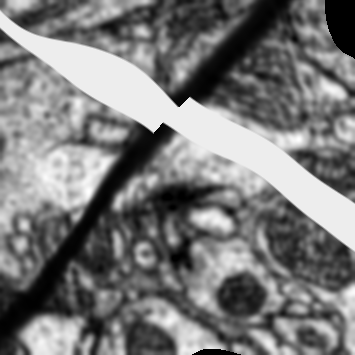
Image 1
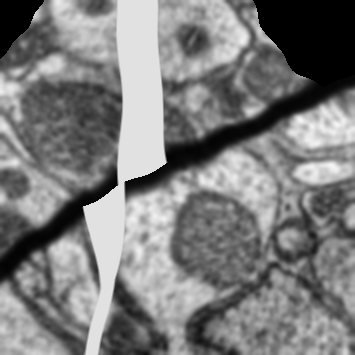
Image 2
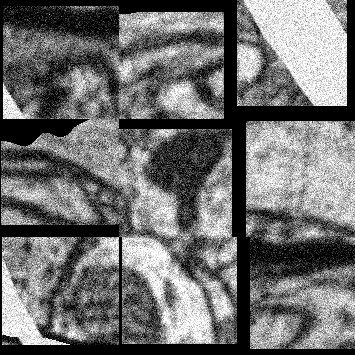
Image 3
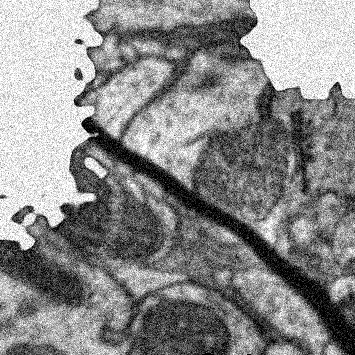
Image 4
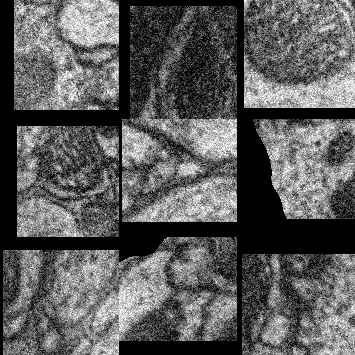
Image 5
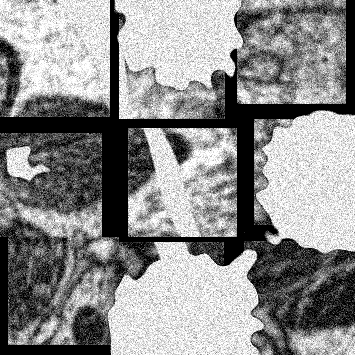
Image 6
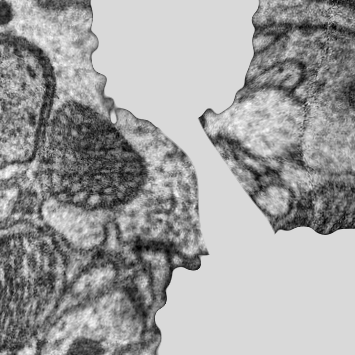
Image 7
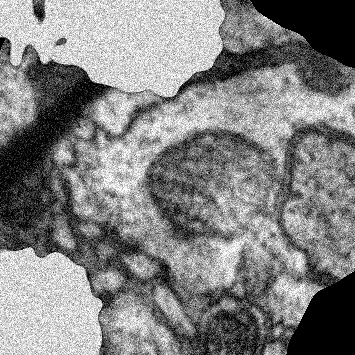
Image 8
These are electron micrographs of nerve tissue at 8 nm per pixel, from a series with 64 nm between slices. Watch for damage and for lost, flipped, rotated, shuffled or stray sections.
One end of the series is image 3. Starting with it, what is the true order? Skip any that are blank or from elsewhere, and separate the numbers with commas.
3, 2, 4, 5, 8, 7, 6, 1

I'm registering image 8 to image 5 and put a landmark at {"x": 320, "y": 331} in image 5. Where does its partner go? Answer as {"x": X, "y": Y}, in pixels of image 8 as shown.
{"x": 100, "y": 166}

